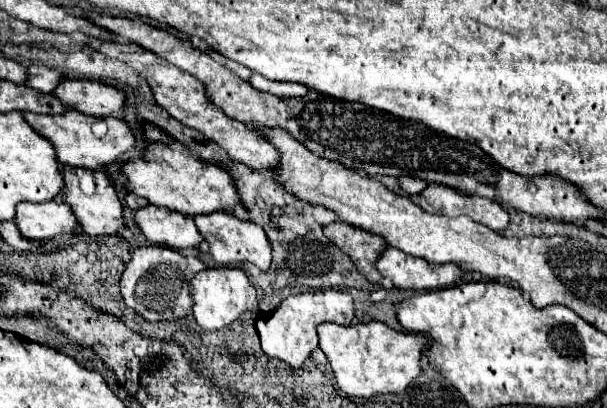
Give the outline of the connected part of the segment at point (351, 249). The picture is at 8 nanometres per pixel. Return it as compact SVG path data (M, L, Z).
M334 222L324 226L324 234L340 250L344 250L344 254L352 258L360 274L364 274L374 284L382 282L382 274L376 268L376 260L388 248L388 242L380 238L380 234L372 234L346 222Z

